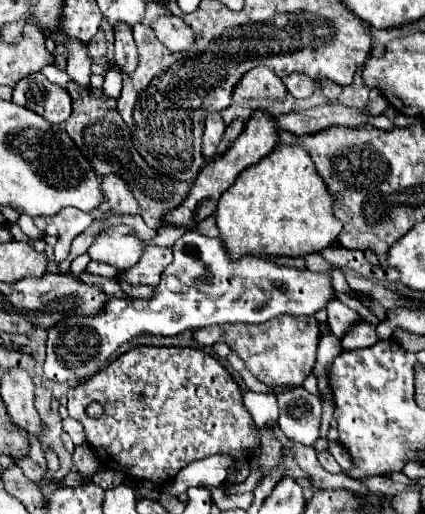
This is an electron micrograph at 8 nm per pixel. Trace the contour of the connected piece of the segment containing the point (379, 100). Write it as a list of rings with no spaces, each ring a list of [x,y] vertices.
[[[372,89],[370,93],[370,109],[368,109],[368,115],[382,115],[384,109],[386,109],[386,99],[384,95],[378,91],[378,89]]]

